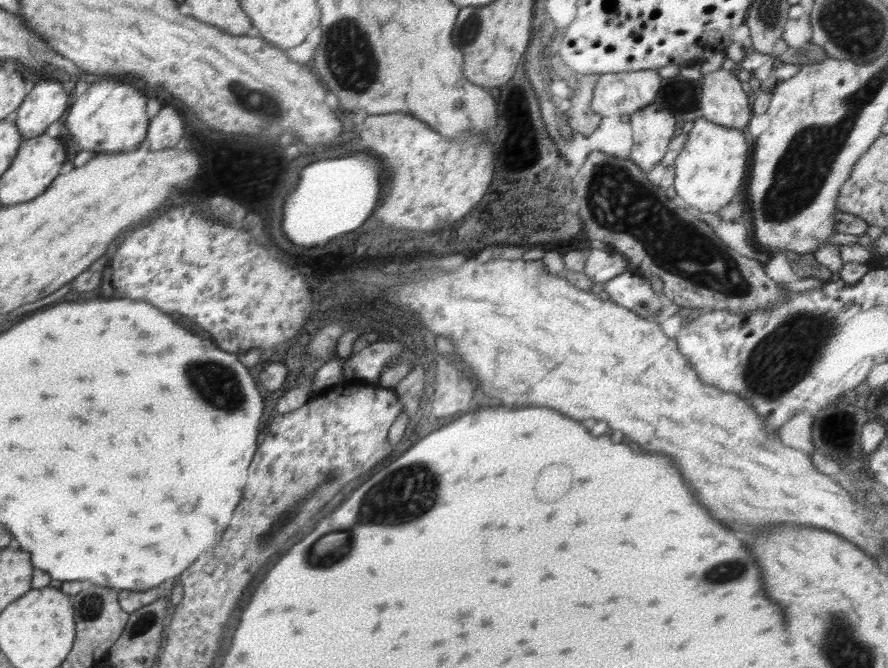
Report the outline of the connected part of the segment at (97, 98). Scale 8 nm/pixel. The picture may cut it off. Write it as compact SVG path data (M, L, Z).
M101 76L81 94L70 107L66 128L77 142L80 150L92 152L122 152L134 150L144 138L148 128L146 96L132 84L118 82L116 78Z

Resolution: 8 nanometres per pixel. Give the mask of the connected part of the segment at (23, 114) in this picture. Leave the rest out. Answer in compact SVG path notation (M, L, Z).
M57 78L40 79L28 98L15 112L14 122L23 140L42 134L68 108L68 94Z

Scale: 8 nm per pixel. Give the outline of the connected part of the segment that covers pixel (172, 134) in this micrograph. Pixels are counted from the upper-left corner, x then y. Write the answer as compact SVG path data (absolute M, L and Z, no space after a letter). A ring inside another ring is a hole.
M171 105L161 106L154 116L154 124L150 124L148 146L150 150L164 150L178 144L184 134L182 118L176 108Z

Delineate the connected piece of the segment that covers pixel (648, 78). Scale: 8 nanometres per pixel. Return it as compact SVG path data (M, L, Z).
M637 70L599 75L590 109L602 118L622 116L654 102L664 81L657 71Z

